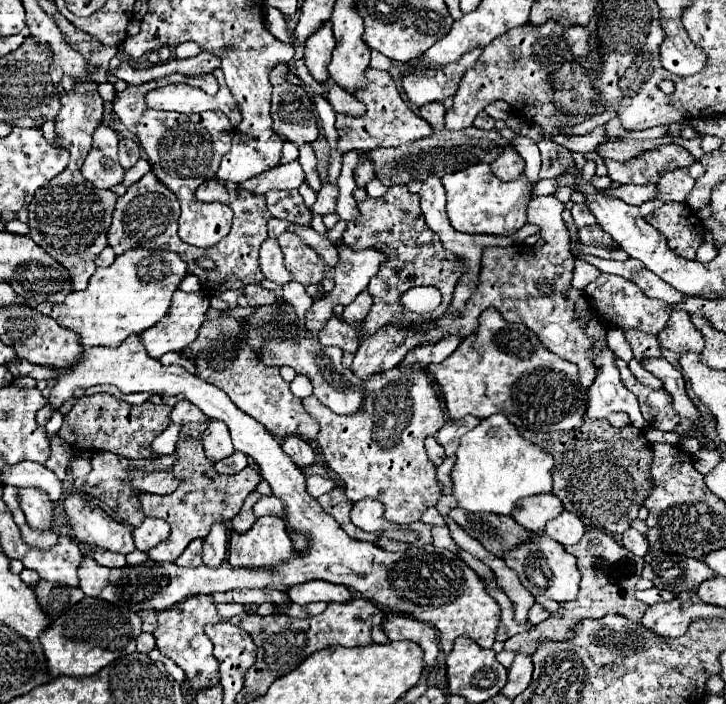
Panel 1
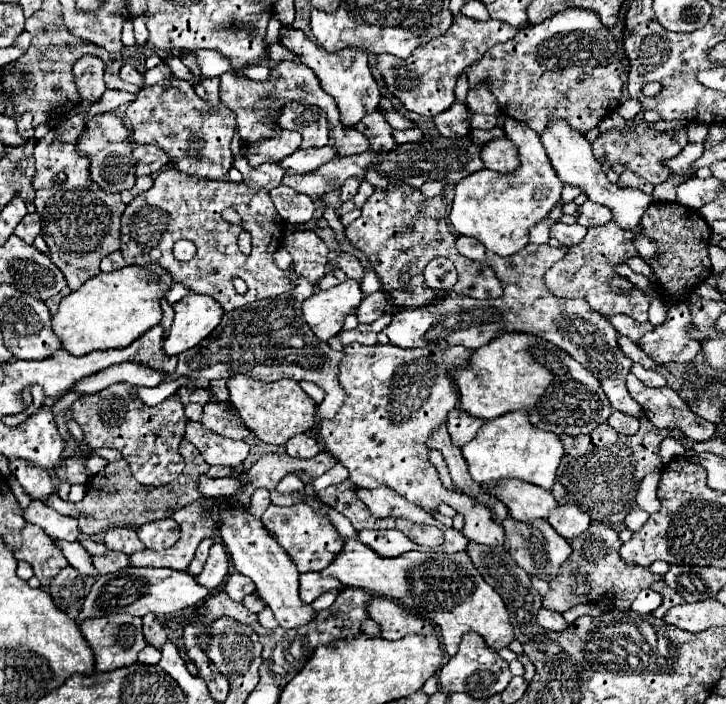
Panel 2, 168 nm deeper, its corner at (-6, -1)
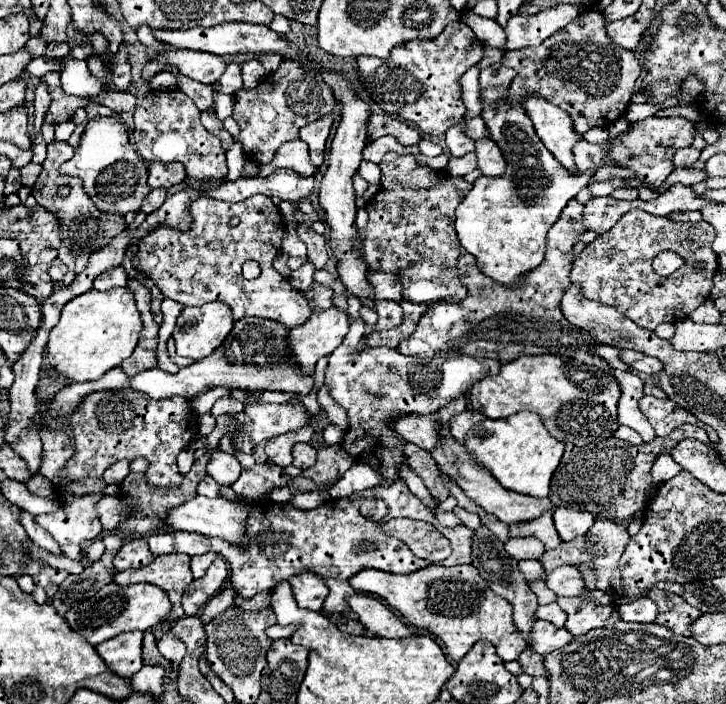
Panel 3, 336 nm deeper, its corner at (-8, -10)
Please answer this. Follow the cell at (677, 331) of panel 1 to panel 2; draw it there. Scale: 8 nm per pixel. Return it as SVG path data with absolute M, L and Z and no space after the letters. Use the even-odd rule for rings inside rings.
M674 304L670 306L664 324L656 326L640 340L640 348L658 364L692 362L700 352L700 342L690 338L690 330L692 318L688 304Z

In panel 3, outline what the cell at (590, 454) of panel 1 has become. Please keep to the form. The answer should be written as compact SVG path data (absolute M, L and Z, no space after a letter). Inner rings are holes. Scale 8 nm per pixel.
M696 425L678 427L678 431L672 431L666 437L654 437L654 441L642 445L632 445L616 437L610 437L598 445L588 445L588 447L566 445L562 461L554 471L548 497L552 499L554 507L572 507L578 511L588 511L596 519L616 519L616 521L628 519L646 507L646 489L654 485L650 469L656 457L662 451L670 451L678 441L686 437L694 437L710 445L706 431Z

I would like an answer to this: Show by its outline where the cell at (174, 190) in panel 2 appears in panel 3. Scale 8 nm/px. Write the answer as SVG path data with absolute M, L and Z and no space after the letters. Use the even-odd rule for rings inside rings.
M254 195L240 203L198 197L192 201L190 211L194 225L188 233L158 227L140 241L138 255L134 257L134 267L146 273L164 297L176 299L178 303L190 307L222 301L230 305L234 319L262 317L280 321L286 329L308 321L312 315L308 301L272 267L272 259L280 253L284 223L270 197ZM232 217L240 217L240 227L230 225ZM248 259L258 261L262 269L260 277L254 281L246 281L242 277L242 263Z

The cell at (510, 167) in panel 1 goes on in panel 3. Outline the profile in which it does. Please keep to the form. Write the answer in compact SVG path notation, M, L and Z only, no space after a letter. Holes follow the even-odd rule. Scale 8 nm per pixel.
M490 137L476 141L476 157L478 157L478 169L484 175L496 177L496 175L502 175L506 169L504 157L502 157L498 145Z

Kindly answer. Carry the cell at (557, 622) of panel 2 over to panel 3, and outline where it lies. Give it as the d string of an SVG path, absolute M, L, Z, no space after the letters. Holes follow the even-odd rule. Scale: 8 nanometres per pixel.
M536 621L532 625L532 635L530 635L530 647L540 653L540 655L548 655L554 649L566 647L574 637L562 627L556 629L552 623L548 621Z

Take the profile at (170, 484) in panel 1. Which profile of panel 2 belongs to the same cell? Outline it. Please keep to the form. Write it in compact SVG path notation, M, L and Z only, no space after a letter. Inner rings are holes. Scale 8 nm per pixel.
M204 476L198 480L198 490L202 496L232 496L240 490L240 482L236 478L210 478Z

